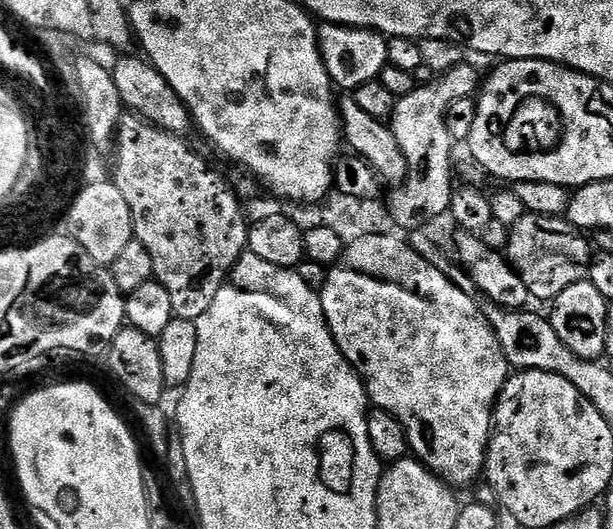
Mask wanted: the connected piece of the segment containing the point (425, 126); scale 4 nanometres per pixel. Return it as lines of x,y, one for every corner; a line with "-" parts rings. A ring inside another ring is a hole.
469,64
453,66
445,71
435,82
427,86
415,85
414,89
407,90
394,103
394,112
388,119
388,125
393,130
396,140
400,140
400,148
406,157
407,167
426,166
426,174
411,173
394,191
388,194
388,207
395,221
402,225
413,227
415,224
425,223
434,219
437,214
449,211
450,197
456,189
454,182
454,147
456,140
450,135
446,123
448,108
457,98
471,97
479,89
480,74

